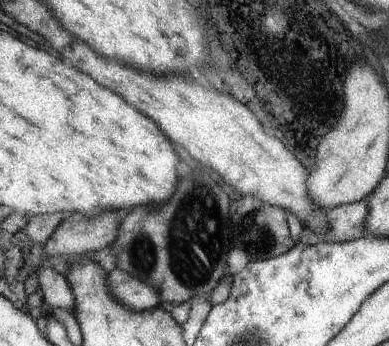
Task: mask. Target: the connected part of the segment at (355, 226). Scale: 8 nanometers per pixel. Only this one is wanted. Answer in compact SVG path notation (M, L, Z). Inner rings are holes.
M362 199L331 208L328 213L328 226L332 229L332 241L345 242L367 235L369 204L367 199Z

